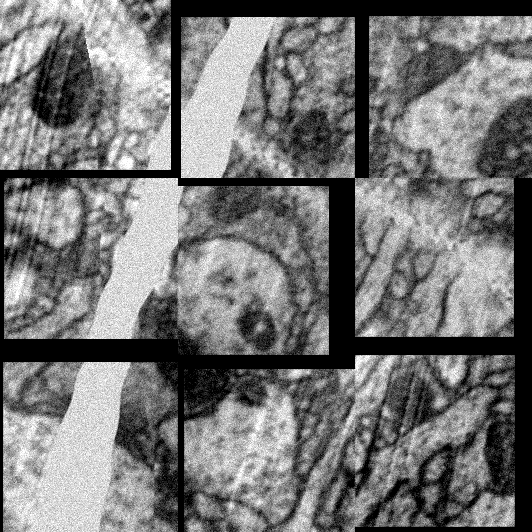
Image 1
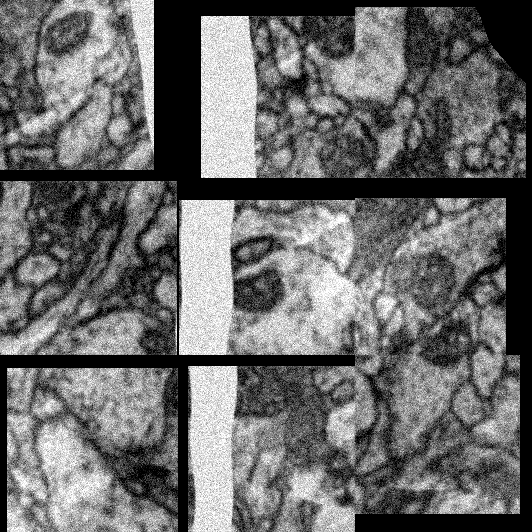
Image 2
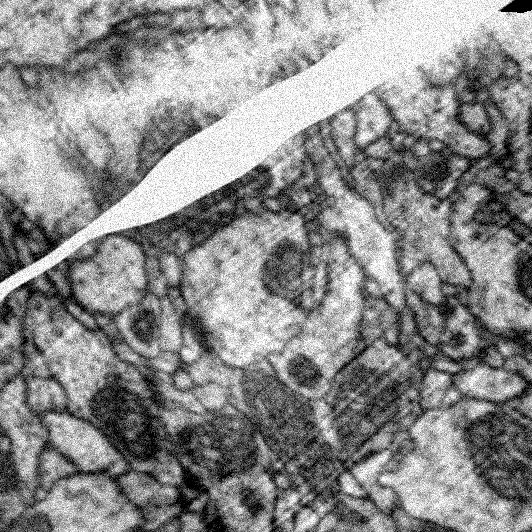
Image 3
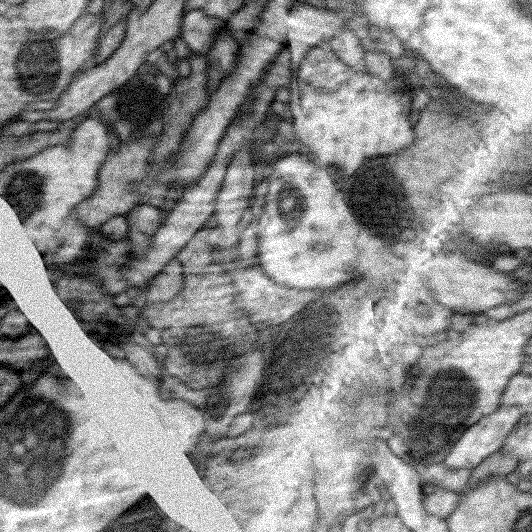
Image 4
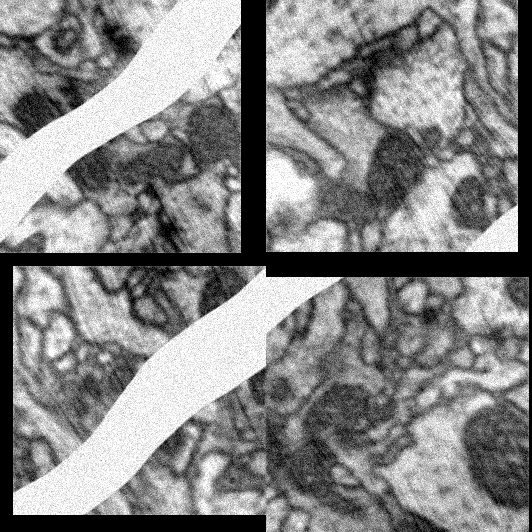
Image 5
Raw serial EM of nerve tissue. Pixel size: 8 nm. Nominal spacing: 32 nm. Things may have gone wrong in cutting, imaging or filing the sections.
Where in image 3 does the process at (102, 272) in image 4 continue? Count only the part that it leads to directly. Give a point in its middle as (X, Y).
(430, 320)

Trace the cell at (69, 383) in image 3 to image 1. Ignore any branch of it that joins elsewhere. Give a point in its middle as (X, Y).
(48, 114)

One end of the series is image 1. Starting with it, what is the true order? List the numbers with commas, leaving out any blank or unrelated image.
1, 4, 2, 5, 3

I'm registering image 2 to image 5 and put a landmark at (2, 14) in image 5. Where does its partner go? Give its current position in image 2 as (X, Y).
(357, 418)

